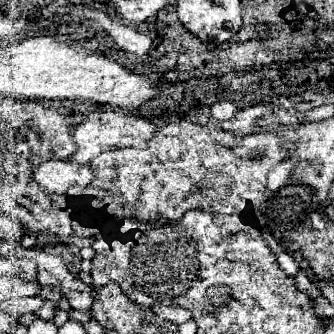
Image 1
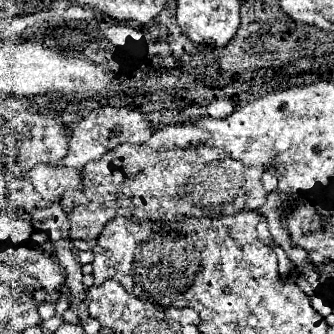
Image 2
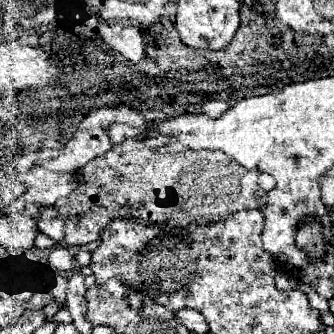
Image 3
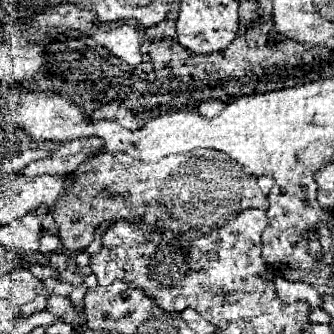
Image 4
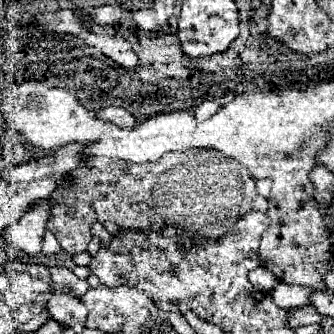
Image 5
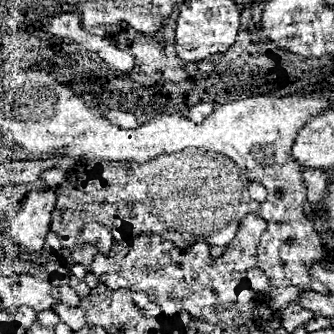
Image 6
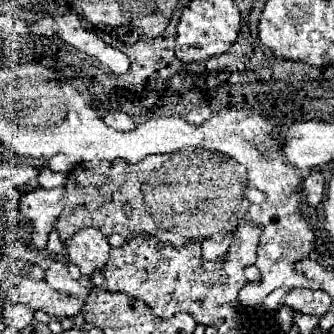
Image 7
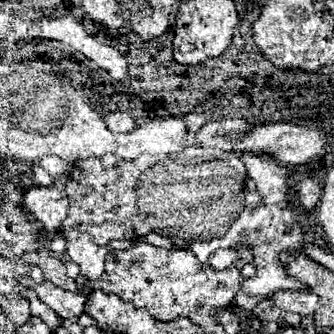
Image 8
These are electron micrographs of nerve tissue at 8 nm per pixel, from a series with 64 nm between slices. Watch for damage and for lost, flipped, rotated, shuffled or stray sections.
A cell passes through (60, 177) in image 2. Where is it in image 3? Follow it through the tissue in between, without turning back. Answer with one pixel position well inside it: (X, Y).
(43, 187)

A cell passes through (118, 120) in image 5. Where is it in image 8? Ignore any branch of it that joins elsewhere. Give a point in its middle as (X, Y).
(117, 122)

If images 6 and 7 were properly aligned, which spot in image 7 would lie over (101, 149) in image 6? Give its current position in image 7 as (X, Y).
(98, 149)

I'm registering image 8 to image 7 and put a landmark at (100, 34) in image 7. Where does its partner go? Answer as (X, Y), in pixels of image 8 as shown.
(99, 34)

